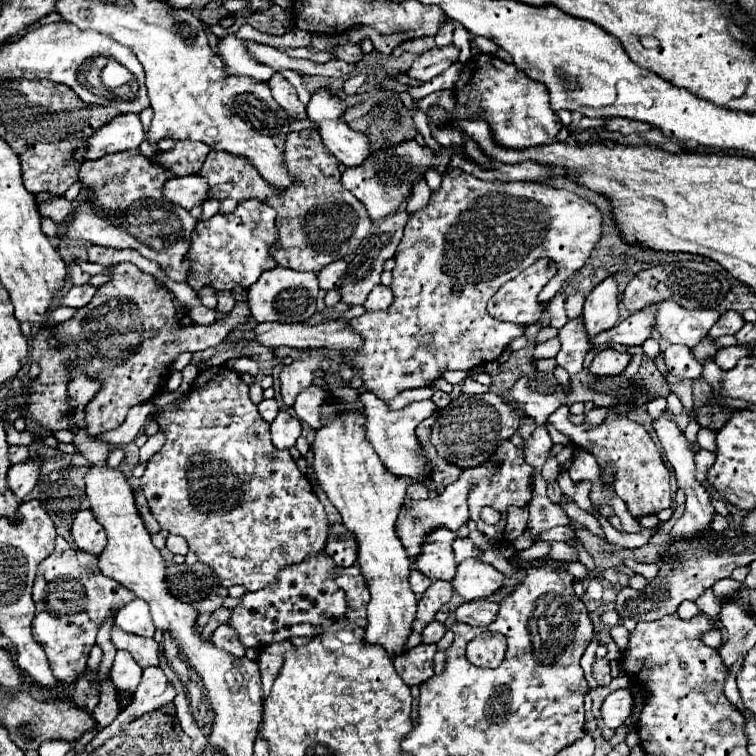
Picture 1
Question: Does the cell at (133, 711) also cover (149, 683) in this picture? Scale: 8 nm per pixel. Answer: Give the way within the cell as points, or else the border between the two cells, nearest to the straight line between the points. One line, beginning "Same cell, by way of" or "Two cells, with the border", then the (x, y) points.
Same cell, by way of (149, 697)

